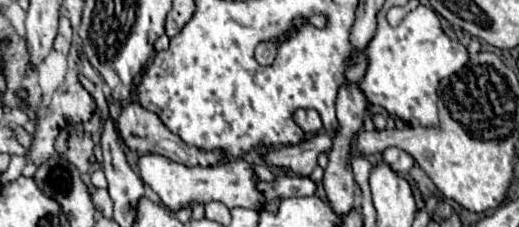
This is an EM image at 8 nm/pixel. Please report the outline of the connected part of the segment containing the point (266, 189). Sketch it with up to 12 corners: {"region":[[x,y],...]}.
{"region":[[283,175],[261,181],[265,205],[277,199],[311,197],[317,185],[309,177]]}

